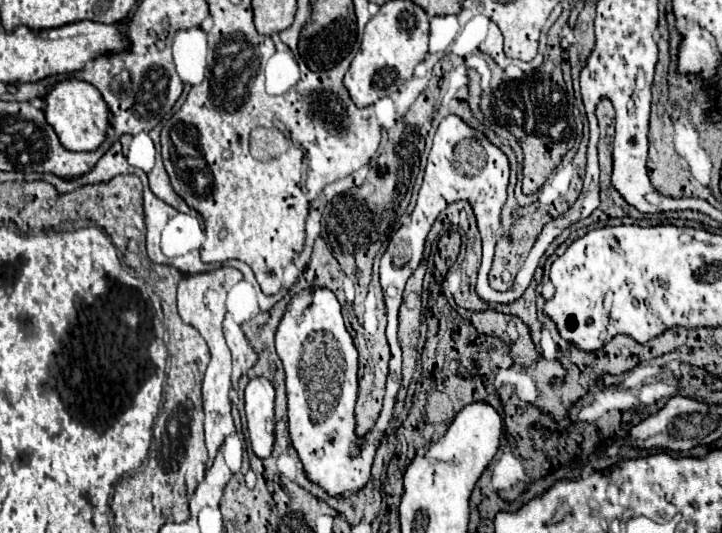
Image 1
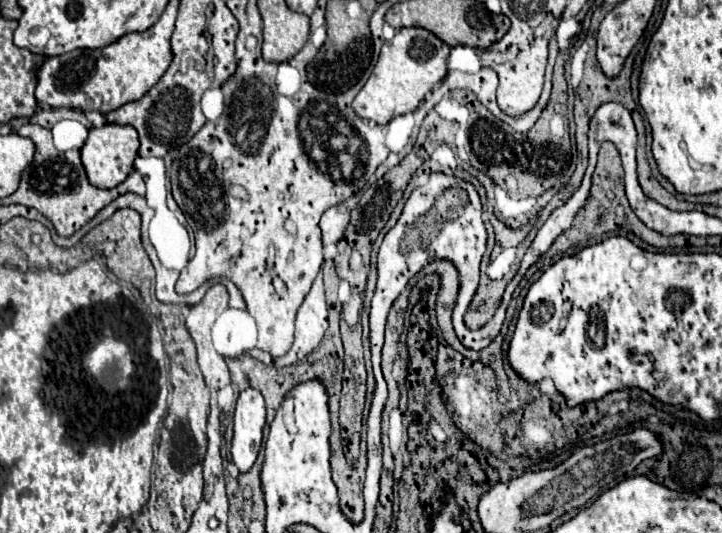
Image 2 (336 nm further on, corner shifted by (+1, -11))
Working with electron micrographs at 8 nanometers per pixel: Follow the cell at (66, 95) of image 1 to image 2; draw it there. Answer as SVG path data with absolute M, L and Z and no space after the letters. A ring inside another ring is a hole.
M103 124L89 128L89 136L81 148L81 162L85 166L87 178L97 188L113 188L127 178L133 170L133 160L137 156L139 138L133 126L119 126L119 124Z

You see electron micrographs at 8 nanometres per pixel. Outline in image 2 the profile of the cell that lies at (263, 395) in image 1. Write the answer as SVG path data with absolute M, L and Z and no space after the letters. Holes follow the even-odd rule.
M247 388L239 394L233 424L235 434L231 442L231 456L239 472L247 472L257 460L263 440L265 402L261 392L257 392L255 388Z

